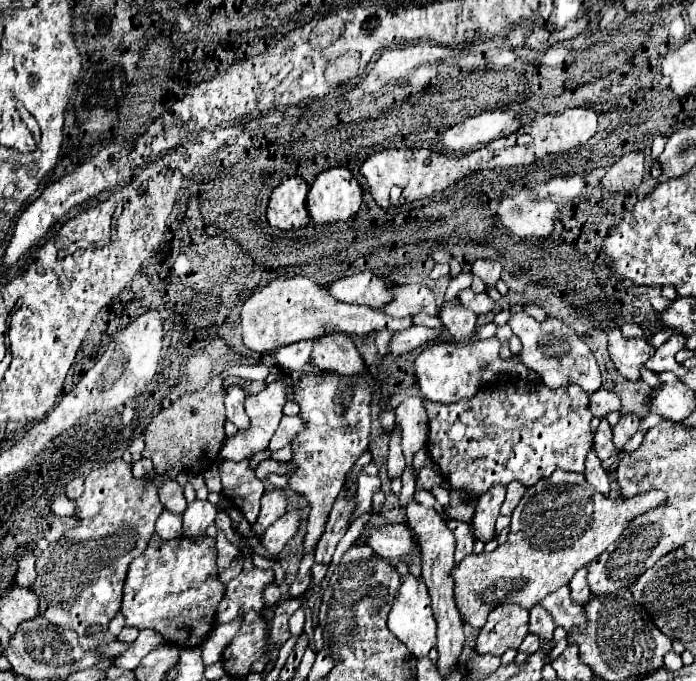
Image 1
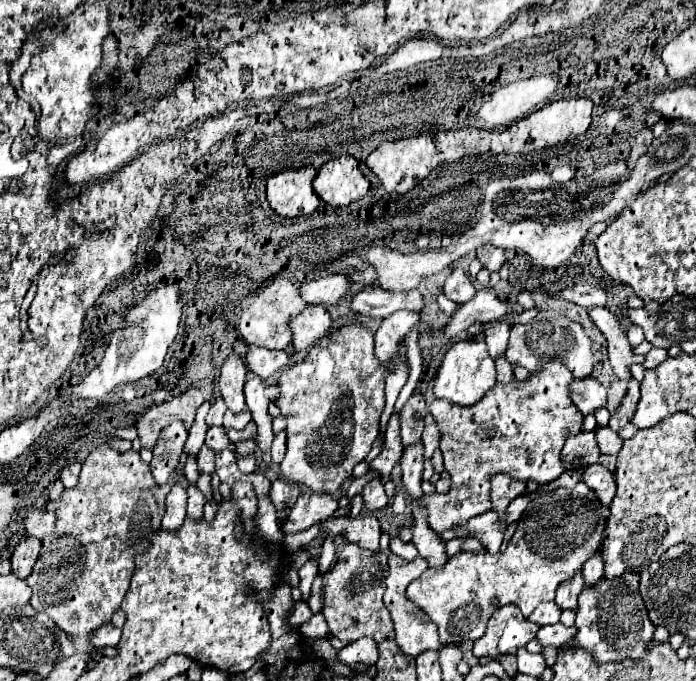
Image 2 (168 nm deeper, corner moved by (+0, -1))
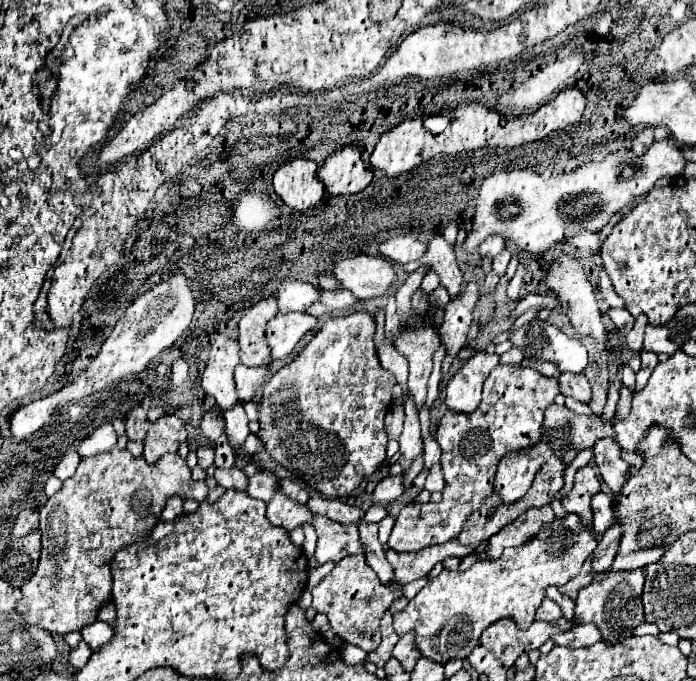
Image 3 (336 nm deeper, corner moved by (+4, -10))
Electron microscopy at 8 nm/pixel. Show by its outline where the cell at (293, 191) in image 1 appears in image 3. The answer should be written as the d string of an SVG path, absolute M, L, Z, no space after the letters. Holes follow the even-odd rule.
M294 159L274 173L274 191L282 203L296 211L312 209L324 197L324 185L316 179L316 163Z

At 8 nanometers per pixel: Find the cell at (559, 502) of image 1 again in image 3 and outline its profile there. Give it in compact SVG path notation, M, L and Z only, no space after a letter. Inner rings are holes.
M566 513L564 517L554 517L550 525L542 525L542 529L524 545L504 549L502 557L496 561L480 559L466 571L452 571L444 569L438 577L428 579L426 587L408 601L402 613L394 613L394 629L398 635L408 633L410 629L416 633L416 647L422 651L424 657L436 661L436 663L448 663L452 659L466 659L470 651L476 647L482 631L504 617L510 617L516 621L516 625L524 631L534 621L534 611L540 607L542 599L546 597L546 589L550 585L558 587L568 583L572 577L580 573L582 563L590 557L590 553L596 549L598 541L590 525L582 521L580 515Z

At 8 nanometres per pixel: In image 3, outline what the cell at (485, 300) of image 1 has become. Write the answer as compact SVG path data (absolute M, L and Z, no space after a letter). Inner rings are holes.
M436 235L430 241L424 257L420 257L414 263L408 263L404 269L408 273L412 273L412 271L416 271L420 267L428 267L430 271L434 271L440 277L440 283L448 289L452 299L462 293L462 271L460 271L460 267L456 263L452 245L446 243L442 235Z

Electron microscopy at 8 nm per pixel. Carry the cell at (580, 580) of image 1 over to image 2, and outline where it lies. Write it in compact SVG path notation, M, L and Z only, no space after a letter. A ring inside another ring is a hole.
M596 552L582 568L584 572L584 578L586 578L586 586L594 586L594 582L600 582L602 576L604 576L604 562L602 562L602 556L600 552Z

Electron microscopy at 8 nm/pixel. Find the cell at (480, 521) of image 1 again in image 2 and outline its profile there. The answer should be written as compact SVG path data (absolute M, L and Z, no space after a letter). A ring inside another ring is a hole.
M496 474L492 478L492 510L504 512L506 506L524 492L526 492L526 484L522 480L512 478L510 474Z

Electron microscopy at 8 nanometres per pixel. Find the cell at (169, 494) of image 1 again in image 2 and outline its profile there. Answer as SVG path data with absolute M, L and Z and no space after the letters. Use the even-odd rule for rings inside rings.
M174 420L172 424L168 424L160 432L158 442L154 446L154 458L150 462L154 480L158 484L168 482L172 470L176 468L176 464L178 464L178 460L182 456L186 440L188 440L188 428L186 428L186 424L182 420Z

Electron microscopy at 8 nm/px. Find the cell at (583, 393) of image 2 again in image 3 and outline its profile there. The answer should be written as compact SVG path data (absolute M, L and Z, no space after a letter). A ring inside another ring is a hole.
M562 373L560 375L560 391L564 397L574 397L582 403L590 403L590 399L592 399L592 387L582 373L580 375Z

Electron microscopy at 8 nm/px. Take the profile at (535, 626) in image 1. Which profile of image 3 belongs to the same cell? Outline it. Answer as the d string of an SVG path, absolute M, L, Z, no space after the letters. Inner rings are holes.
M544 599L542 605L536 611L536 621L556 621L560 617L562 617L560 607L554 601L550 601L550 599Z

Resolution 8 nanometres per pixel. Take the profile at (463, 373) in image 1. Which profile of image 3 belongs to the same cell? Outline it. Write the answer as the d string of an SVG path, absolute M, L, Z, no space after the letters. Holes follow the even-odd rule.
M478 351L454 373L446 383L446 407L460 413L472 413L480 405L482 385L488 379L490 371L498 365L498 355Z

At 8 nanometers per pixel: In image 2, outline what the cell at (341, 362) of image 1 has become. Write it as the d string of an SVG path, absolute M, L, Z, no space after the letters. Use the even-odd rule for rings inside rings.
M306 306L298 316L292 316L288 320L288 326L292 330L292 346L296 352L312 348L324 334L330 330L330 314L324 306Z

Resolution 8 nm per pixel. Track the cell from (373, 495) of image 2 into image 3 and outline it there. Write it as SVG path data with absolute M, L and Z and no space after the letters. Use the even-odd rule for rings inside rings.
M402 475L398 477L388 477L388 479L382 479L376 489L374 489L374 501L382 503L382 505L388 505L392 503L394 499L398 499L400 495L404 493L404 487L402 487Z

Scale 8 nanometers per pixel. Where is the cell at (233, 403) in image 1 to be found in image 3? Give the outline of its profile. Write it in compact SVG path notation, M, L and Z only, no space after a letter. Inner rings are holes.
M218 337L212 345L206 369L202 373L202 387L210 393L222 411L230 411L238 405L234 367L240 363L238 343L234 339Z

